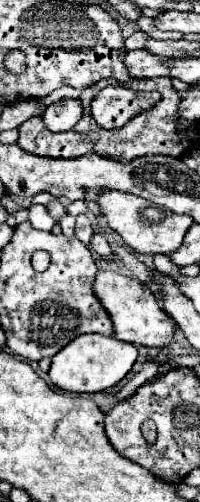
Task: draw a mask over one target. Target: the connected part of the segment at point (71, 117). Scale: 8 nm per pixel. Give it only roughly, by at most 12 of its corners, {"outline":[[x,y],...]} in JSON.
{"outline":[[79,98],[47,106],[43,122],[53,132],[71,130],[81,120]]}

